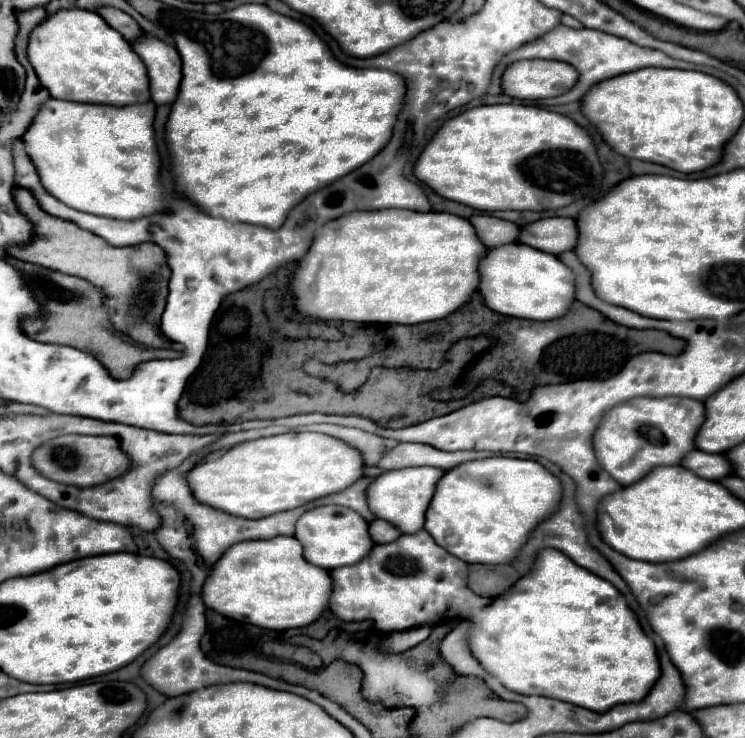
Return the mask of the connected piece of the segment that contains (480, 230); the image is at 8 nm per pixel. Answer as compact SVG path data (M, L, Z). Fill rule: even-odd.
M473 215L469 217L469 223L473 225L479 241L485 247L499 247L499 243L515 243L515 231L519 231L517 225L489 215Z

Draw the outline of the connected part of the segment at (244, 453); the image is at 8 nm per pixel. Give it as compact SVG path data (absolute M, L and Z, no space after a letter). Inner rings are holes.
M283 433L255 441L245 441L231 447L229 451L219 449L209 453L191 469L191 473L187 473L187 483L191 485L191 493L195 495L195 499L199 499L199 503L211 505L229 515L259 519L259 515L271 515L275 511L295 509L305 505L307 501L343 491L363 475L361 469L363 469L363 459L359 451L335 437L321 433Z

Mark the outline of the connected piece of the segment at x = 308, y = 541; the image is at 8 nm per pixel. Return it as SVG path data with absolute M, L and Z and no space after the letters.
M321 505L305 511L295 523L295 539L303 545L305 561L327 571L357 563L373 547L371 537L367 535L367 521L353 509L341 505Z

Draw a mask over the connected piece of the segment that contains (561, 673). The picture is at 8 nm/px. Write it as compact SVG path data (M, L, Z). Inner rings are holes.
M551 549L539 551L539 555L535 555L533 569L527 575L523 575L507 591L497 595L491 607L475 611L471 617L467 617L467 621L471 623L467 631L467 645L471 647L471 655L475 655L475 659L479 659L483 669L489 675L495 675L495 679L503 687L521 695L545 695L551 699L563 699L567 703L575 703L577 707L585 707L591 711L609 711L615 703L635 703L635 699L643 699L643 695L647 695L647 687L651 687L651 683L655 683L655 679L659 677L659 663L655 663L657 659L655 645L639 627L639 621L635 613L625 605L623 595L615 587L611 587L611 583L607 583L605 579L591 575L591 571L583 571L583 567L575 567L575 563L571 563L571 559L567 559L565 555L559 555L559 551Z

